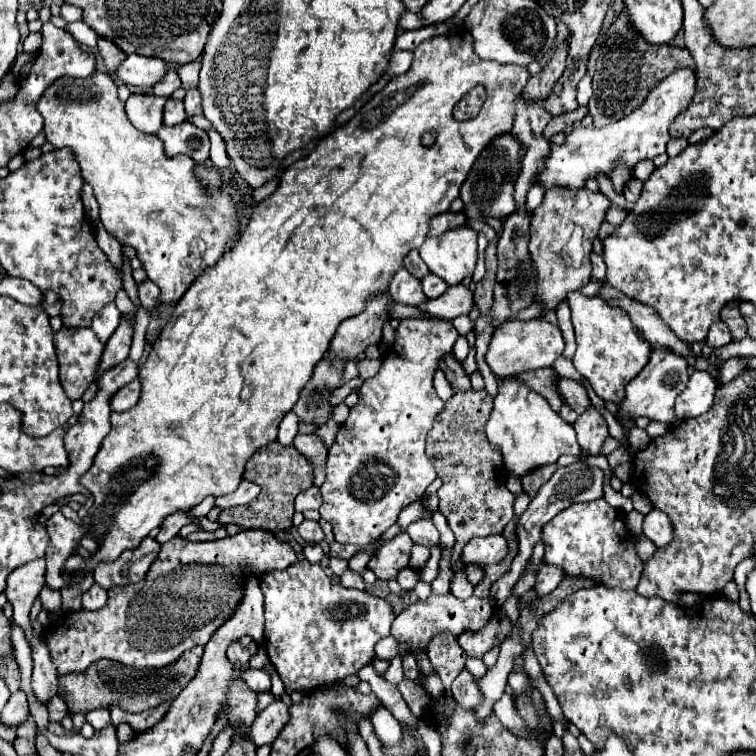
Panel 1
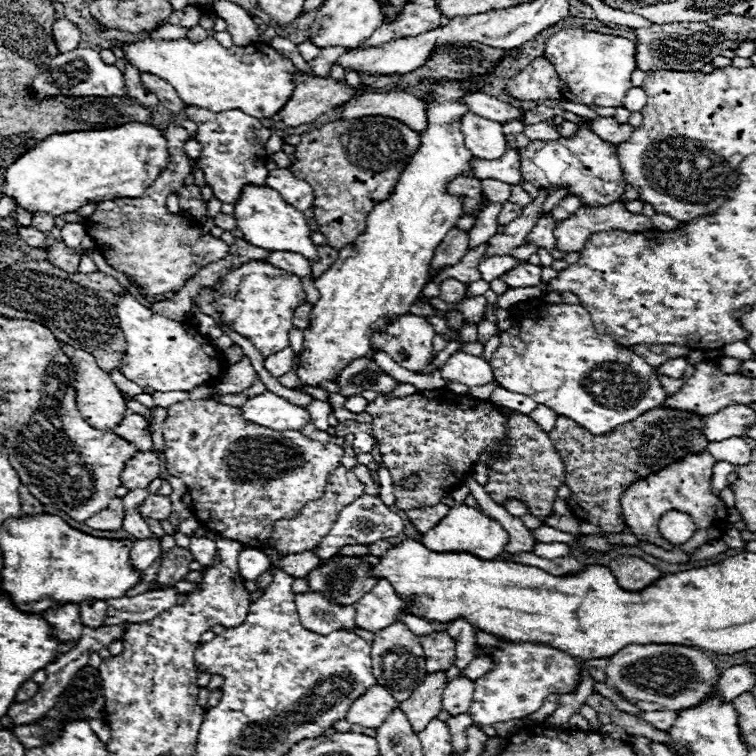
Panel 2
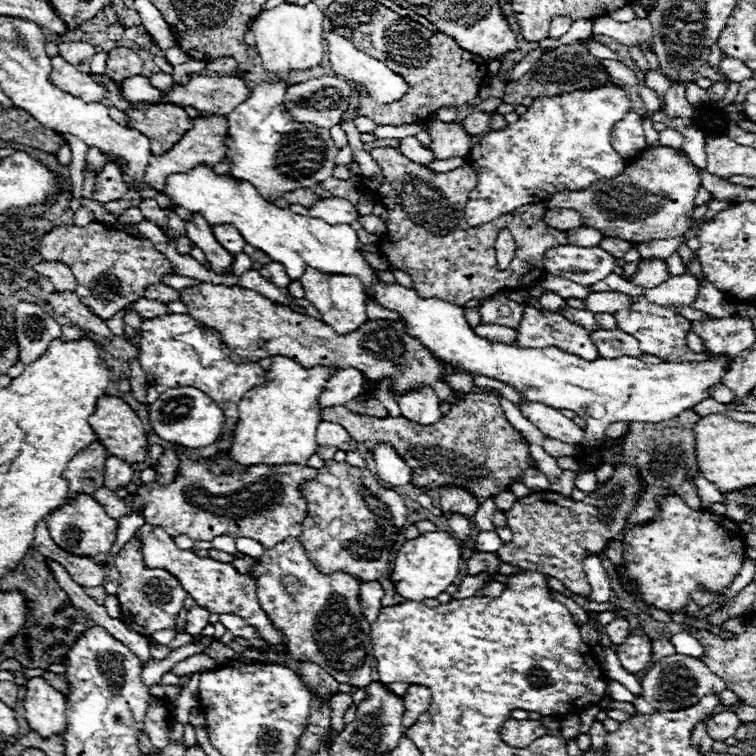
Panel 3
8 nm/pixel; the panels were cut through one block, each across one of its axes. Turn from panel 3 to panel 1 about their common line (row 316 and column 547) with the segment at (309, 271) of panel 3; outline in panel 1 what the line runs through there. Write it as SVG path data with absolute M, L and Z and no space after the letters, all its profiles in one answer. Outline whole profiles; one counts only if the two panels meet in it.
M534 318L534 320L512 320L496 328L488 352L486 352L486 364L490 370L496 374L496 378L508 378L526 370L538 370L538 368L548 368L554 364L554 360L564 352L564 338L560 328L552 326L544 318Z

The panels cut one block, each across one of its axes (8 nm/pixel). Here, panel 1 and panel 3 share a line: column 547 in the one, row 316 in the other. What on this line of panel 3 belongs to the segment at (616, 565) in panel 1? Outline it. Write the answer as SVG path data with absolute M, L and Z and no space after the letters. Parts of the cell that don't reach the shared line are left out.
M526 306L524 318L520 320L516 346L556 346L586 360L598 358L598 350L582 326L566 320L558 312L538 312L530 306Z

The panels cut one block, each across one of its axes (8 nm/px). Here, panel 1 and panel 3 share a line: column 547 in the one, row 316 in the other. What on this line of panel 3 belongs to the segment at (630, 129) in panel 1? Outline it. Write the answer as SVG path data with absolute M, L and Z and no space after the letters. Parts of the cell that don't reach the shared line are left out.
M168 314L168 316L144 320L142 322L142 338L140 338L140 366L146 372L148 386L152 380L152 386L160 394L170 388L192 386L192 388L200 388L206 396L212 396L212 400L216 400L216 404L220 404L220 408L224 408L224 416L228 416L228 424L224 424L224 432L220 432L220 436L224 436L234 430L234 424L238 420L240 398L250 388L264 384L266 370L258 362L236 364L232 360L220 360L220 362L214 362L212 366L204 368L192 346L188 346L180 340L174 340L176 336L190 332L194 326L202 326L202 324L186 314Z

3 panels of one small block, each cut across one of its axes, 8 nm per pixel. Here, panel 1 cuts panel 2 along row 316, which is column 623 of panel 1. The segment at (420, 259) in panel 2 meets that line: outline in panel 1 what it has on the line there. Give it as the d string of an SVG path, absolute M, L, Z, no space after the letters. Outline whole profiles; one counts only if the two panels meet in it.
M580 290L568 294L568 304L572 310L572 326L576 332L576 354L574 366L576 370L590 382L592 390L602 398L614 404L624 400L624 386L646 366L650 358L650 348L646 348L646 340L634 332L630 318L622 308L614 308L606 304L600 296L584 296Z

